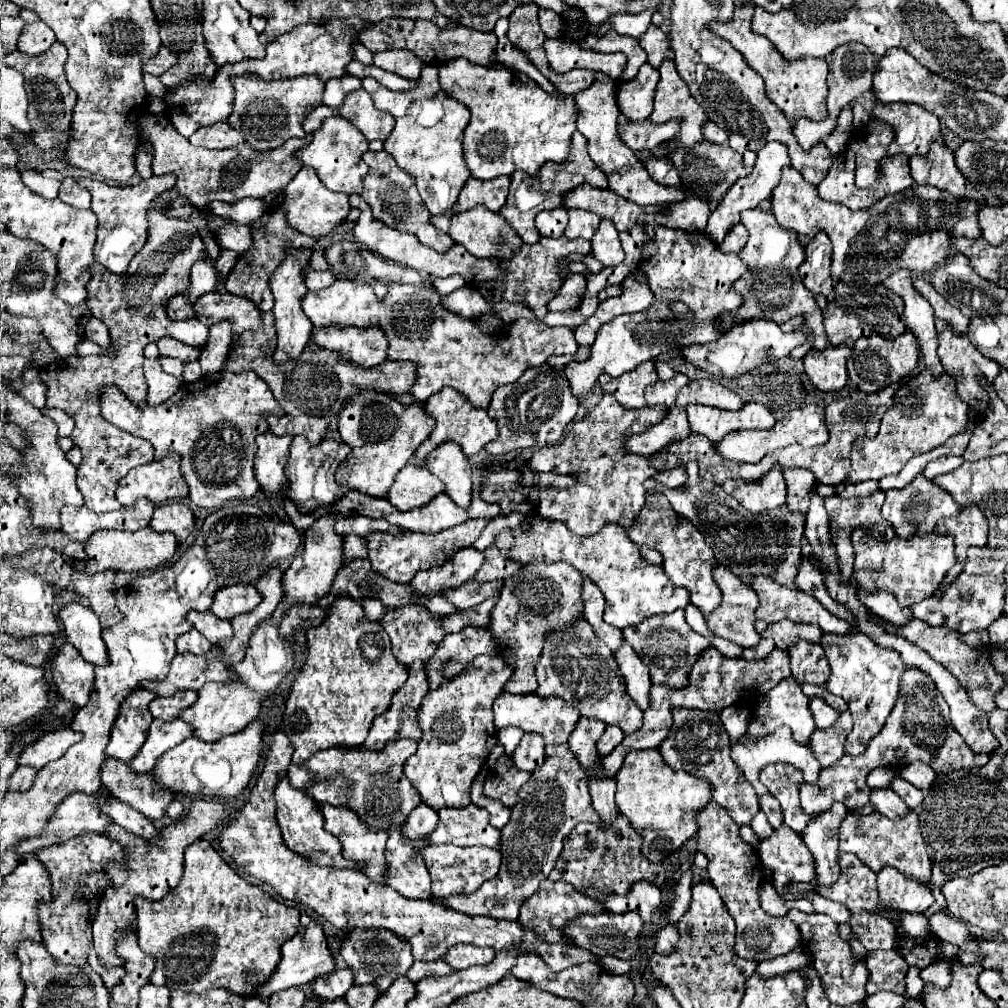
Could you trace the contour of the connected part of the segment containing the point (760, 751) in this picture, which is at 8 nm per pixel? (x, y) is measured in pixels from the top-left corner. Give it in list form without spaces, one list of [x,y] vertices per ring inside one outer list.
[[[778,728],[778,732],[772,732],[770,736],[766,736],[766,738],[762,738],[762,740],[746,740],[746,734],[744,734],[740,740],[732,742],[730,748],[732,748],[734,762],[738,764],[738,768],[742,768],[742,772],[746,774],[746,778],[750,780],[750,784],[754,786],[754,790],[756,790],[758,796],[764,796],[764,794],[766,794],[766,788],[764,788],[764,786],[760,784],[760,780],[758,780],[758,772],[760,772],[764,766],[768,766],[768,764],[784,762],[784,764],[790,764],[790,766],[798,768],[798,770],[802,770],[804,780],[806,780],[808,784],[814,784],[814,780],[818,780],[818,774],[820,774],[820,768],[822,768],[822,766],[818,764],[818,760],[814,758],[814,754],[810,752],[810,748],[806,748],[806,746],[798,744],[796,740],[792,740],[790,728]]]

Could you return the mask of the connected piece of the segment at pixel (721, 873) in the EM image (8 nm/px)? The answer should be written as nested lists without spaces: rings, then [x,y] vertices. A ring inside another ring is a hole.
[[[712,802],[698,812],[698,850],[708,858],[708,878],[722,896],[730,916],[736,920],[736,954],[750,960],[768,960],[792,952],[800,944],[798,926],[788,918],[776,918],[762,910],[758,904],[758,888],[764,880],[764,866],[758,860],[754,846],[740,838],[738,826],[728,812]],[[770,934],[770,942],[768,942]]]

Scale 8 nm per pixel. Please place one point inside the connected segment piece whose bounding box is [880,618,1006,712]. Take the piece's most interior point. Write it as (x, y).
(971, 666)

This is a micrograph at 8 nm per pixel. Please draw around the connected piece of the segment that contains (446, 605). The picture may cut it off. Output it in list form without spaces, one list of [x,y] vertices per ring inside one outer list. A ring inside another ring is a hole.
[[[440,594],[438,596],[430,596],[430,600],[426,600],[426,608],[434,616],[446,616],[446,614],[452,614],[456,610],[454,604],[450,604],[448,600],[444,600]]]

